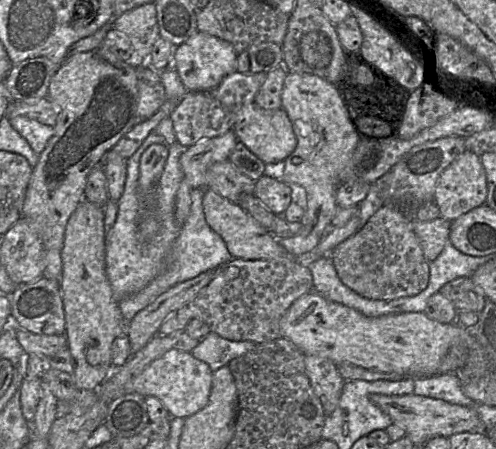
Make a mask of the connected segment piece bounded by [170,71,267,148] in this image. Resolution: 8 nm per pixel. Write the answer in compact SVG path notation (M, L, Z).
M238 71L226 76L215 88L205 91L188 91L178 101L170 115L177 141L184 147L191 147L206 139L225 134L233 128L236 116L246 105L253 103L264 84L267 73L244 74Z

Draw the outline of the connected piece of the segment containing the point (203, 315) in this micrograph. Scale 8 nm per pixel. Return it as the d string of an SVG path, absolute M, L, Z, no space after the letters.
M232 258L219 266L216 276L189 303L171 313L161 324L157 335L169 335L184 330L187 323L198 318L204 321L212 332L232 341L253 341L262 343L280 336L279 322L289 306L303 294L313 291L311 271L292 259L283 260L243 260Z

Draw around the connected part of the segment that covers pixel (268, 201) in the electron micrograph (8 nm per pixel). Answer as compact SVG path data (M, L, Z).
M262 175L255 181L254 195L275 215L283 215L291 203L292 189L280 179Z

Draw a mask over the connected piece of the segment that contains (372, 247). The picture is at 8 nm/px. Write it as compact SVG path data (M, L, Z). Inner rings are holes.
M383 204L354 235L339 243L329 256L342 283L365 298L392 300L413 296L423 291L429 281L429 262L414 232L413 220L392 204Z

